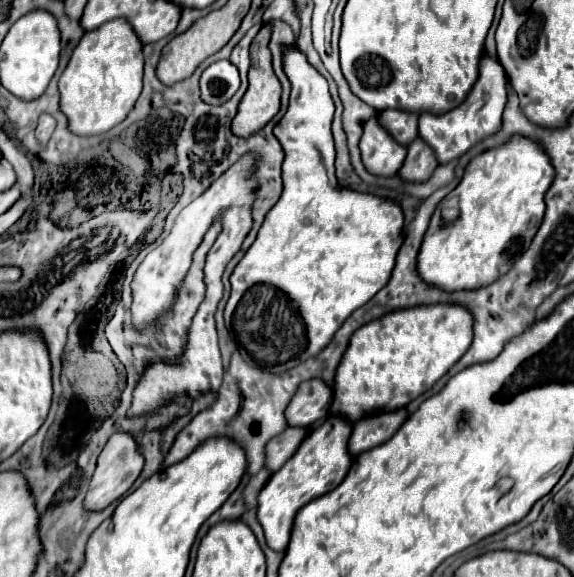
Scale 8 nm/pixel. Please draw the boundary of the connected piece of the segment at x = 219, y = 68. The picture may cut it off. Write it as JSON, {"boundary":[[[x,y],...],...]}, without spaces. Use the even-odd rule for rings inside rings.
{"boundary":[[[215,61],[201,75],[201,99],[207,105],[223,105],[239,89],[239,71],[231,61]]]}

